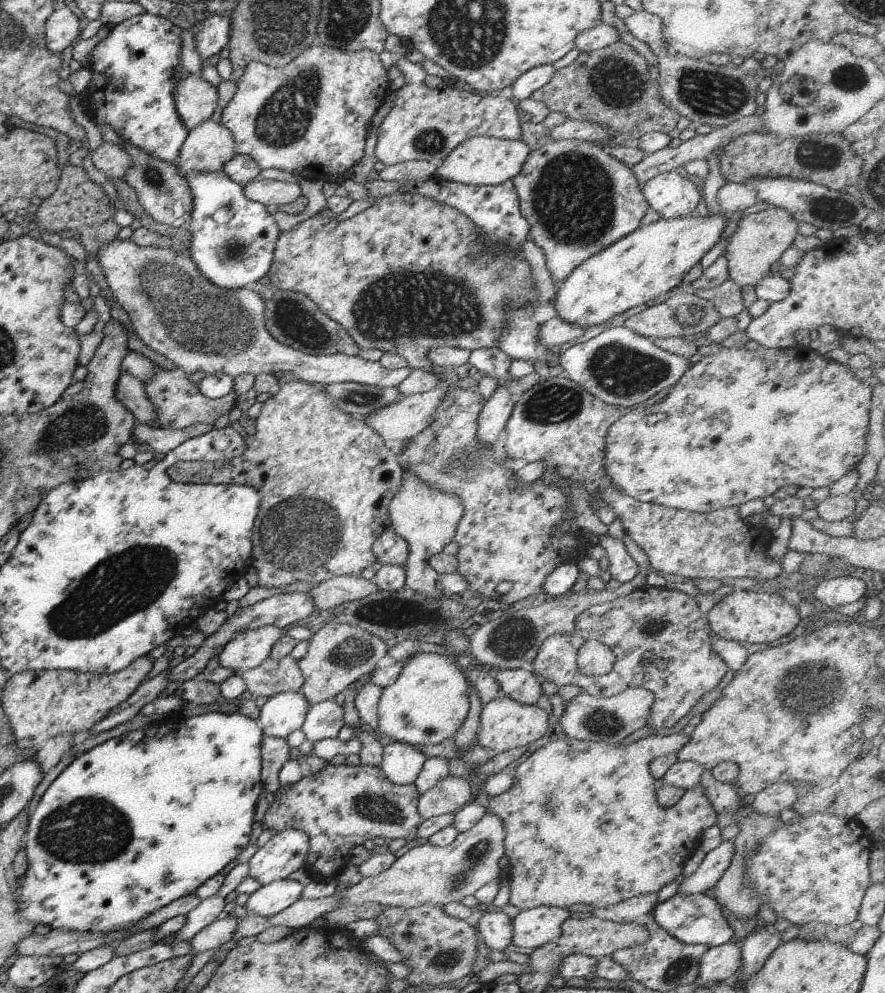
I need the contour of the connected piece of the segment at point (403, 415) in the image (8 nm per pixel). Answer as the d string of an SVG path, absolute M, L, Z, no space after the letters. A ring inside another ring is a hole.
M439 385L424 393L411 396L399 396L391 403L381 408L376 408L373 412L367 413L363 422L374 430L385 442L386 445L395 445L403 440L413 438L420 433L434 419L437 405L441 402L446 391L446 386Z

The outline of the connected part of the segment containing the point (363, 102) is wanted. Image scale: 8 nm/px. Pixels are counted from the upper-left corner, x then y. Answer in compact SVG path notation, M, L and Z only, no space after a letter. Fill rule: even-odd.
M314 43L282 67L270 67L266 64L253 61L245 65L241 78L236 82L233 98L223 108L220 122L232 134L236 154L251 157L261 169L278 168L287 172L293 172L293 174L301 176L300 178L307 177L325 180L327 176L333 176L334 174L341 174L341 176L347 177L345 171L351 170L351 167L357 164L361 160L361 156L363 156L365 133L367 132L367 125L369 120L371 120L371 116L377 112L383 100L392 93L389 89L389 80L386 76L387 69L383 67L377 56L376 52L369 49L351 52L345 49L336 49Z

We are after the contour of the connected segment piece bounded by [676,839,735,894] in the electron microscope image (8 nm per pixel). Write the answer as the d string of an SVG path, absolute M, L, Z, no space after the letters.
M721 840L717 847L704 854L702 862L691 876L680 879L676 893L697 894L713 887L729 866L733 856L735 856L734 840Z

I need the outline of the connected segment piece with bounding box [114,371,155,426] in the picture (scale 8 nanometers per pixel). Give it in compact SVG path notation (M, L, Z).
M120 371L116 380L115 398L134 416L137 423L145 423L154 426L155 410L147 398L144 386L131 374Z

